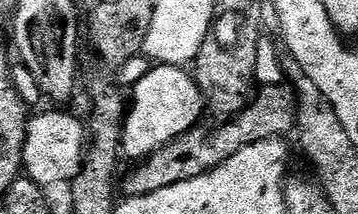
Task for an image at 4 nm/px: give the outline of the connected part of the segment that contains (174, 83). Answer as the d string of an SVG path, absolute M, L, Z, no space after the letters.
M156 64L133 86L135 98L130 98L129 108L123 122L122 152L139 163L165 147L173 139L187 133L200 124L199 116L204 116L205 102L194 76L186 68L177 65Z

